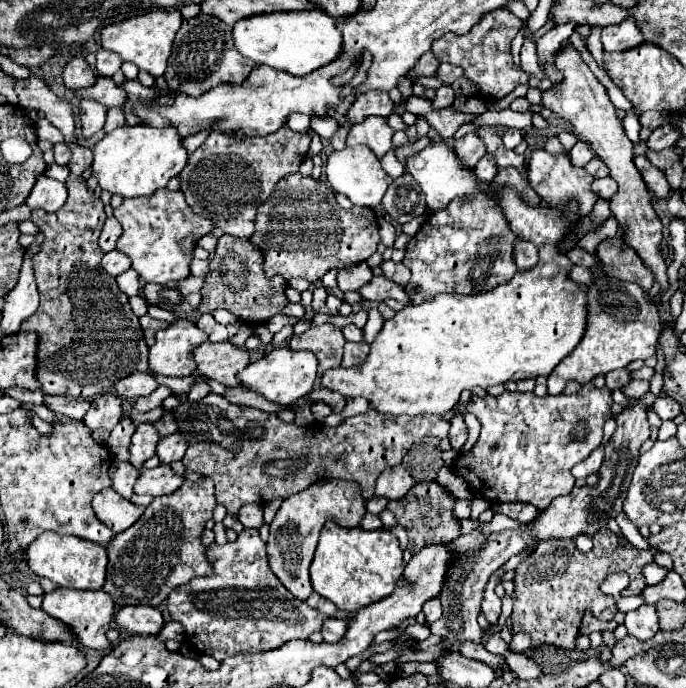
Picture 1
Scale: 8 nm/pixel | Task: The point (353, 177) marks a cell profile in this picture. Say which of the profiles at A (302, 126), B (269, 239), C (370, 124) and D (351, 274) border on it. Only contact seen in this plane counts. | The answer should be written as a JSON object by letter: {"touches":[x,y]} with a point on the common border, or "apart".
{"A":"apart","B":{"touches":[364,207]},"C":{"touches":[367,146]},"D":"apart"}

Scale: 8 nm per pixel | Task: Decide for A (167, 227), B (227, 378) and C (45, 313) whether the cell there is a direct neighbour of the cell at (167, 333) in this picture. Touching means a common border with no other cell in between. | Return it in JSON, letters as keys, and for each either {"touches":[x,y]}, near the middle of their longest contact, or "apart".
{"A":"apart","B":{"touches":[193,355]},"C":{"touches":[148,359]}}

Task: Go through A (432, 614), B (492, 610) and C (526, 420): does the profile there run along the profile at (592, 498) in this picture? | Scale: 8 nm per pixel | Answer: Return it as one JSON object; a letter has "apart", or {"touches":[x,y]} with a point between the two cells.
{"A":{"touches":[441,613]},"B":{"touches":[481,599]},"C":{"touches":[555,497]}}

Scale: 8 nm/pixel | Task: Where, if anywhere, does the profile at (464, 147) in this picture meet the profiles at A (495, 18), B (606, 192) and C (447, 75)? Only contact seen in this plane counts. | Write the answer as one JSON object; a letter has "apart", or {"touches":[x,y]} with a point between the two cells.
{"A":"apart","B":"apart","C":"apart"}

